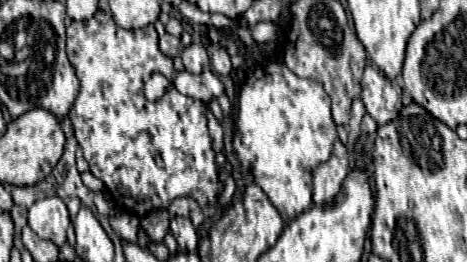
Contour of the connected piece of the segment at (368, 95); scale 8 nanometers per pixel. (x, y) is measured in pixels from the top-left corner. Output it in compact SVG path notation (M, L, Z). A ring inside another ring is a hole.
M367 65L361 79L361 101L367 113L379 123L385 125L398 117L403 105L401 98L385 75L375 67Z

